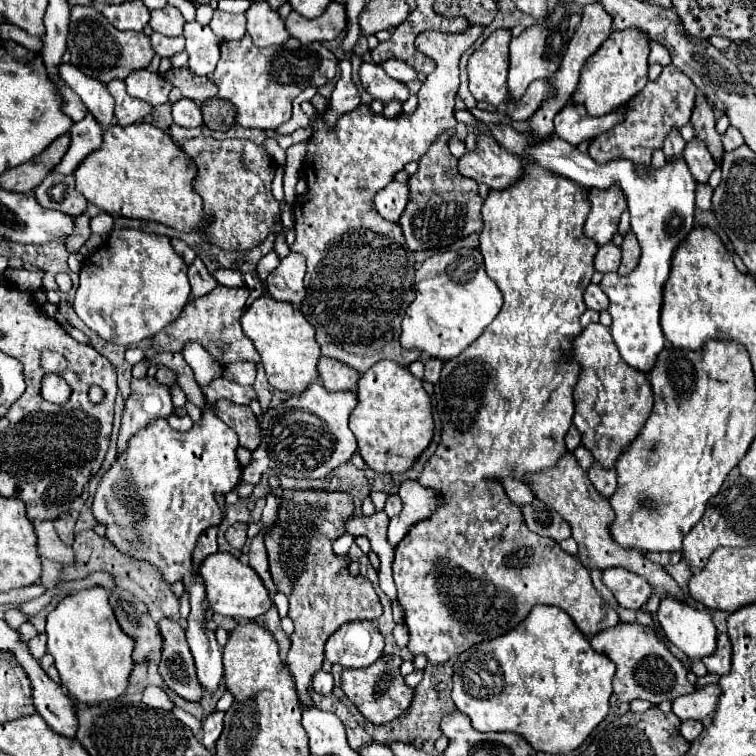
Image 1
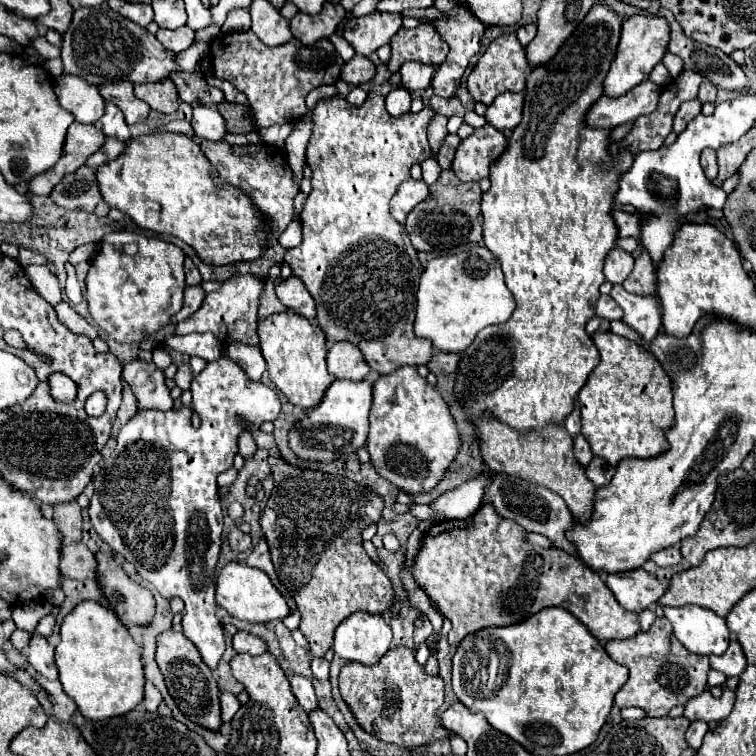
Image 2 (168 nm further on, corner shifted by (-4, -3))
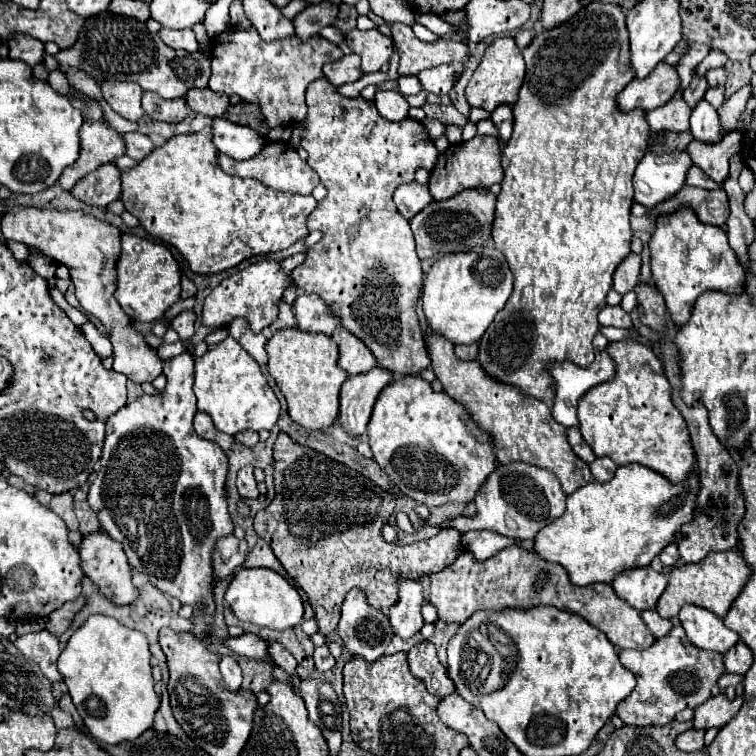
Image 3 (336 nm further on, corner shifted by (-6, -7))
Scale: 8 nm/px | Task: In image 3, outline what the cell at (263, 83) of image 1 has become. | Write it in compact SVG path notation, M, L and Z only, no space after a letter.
M227 28L227 32L221 32L213 38L213 74L209 80L209 88L227 96L237 94L243 102L259 104L269 128L275 128L279 124L295 126L307 114L307 86L323 76L323 64L335 62L341 56L343 50L321 36L313 36L307 42L299 40L297 36L265 42L255 28Z

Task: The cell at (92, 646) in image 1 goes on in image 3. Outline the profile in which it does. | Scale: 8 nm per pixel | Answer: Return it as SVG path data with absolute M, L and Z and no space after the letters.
M89 616L71 636L59 656L59 672L91 738L105 744L123 744L137 740L153 726L161 700L153 688L149 658L147 636L119 624L115 618Z

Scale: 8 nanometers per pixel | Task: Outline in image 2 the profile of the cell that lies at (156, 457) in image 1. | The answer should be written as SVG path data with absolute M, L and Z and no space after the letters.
M227 356L219 358L217 362L209 362L209 364L205 366L205 370L201 372L201 376L197 376L193 382L191 382L191 380L193 380L193 376L191 376L189 364L179 366L179 368L177 368L177 374L175 374L175 382L177 382L177 386L179 386L181 390L189 388L189 384L191 384L193 410L195 410L197 414L201 414L201 426L199 426L199 428L193 428L193 426L191 426L189 420L191 420L191 412L193 412L193 410L187 408L187 406L183 406L181 410L167 410L167 412L159 412L159 410L141 410L141 412L137 412L135 418L133 418L129 424L125 424L125 426L121 428L119 438L117 438L117 446L115 446L115 450L111 452L111 456L99 466L99 472L97 472L95 480L93 480L93 484L95 484L95 494L93 494L91 504L89 504L89 516L91 516L91 524L93 524L93 528L97 530L97 534L113 548L113 552L125 556L125 558L135 566L137 574L139 574L145 582L153 584L153 586L159 590L159 594L161 594L163 598L179 596L179 598L185 602L185 610L183 610L183 634L195 644L195 648L199 650L203 662L205 662L211 670L217 670L219 660L221 660L223 650L225 650L223 628L221 628L219 618L215 616L215 614L217 614L217 602L215 602L215 564L217 564L217 556L219 556L219 550L221 550L221 532L223 532L223 510L221 510L219 496L217 496L217 476L219 476L221 472L229 470L229 468L233 466L233 458L237 456L237 438L239 438L239 434L241 434L241 430L243 430L243 426L239 424L239 418L249 420L249 422L255 424L255 426L259 426L259 424L265 422L265 420L275 420L277 414L279 414L279 410L281 410L281 408L279 408L281 402L279 402L277 394L275 394L271 388L263 386L261 382L251 382L251 380L245 376L245 372L243 372L233 360L229 360Z

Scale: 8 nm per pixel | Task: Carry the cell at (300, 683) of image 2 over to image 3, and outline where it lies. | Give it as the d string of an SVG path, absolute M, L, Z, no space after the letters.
M269 642L269 646L267 646L267 654L273 658L273 662L275 662L279 668L287 670L287 672L293 676L295 692L297 692L297 690L299 690L299 682L301 682L301 678L299 678L297 672L295 672L297 660L291 656L291 652L289 652L287 648L283 648L279 642Z

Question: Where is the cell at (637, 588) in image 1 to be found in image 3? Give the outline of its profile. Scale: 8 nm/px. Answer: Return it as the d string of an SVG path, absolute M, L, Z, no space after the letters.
M651 566L625 570L613 580L615 592L639 612L653 610L665 586L665 576L661 572L655 572Z

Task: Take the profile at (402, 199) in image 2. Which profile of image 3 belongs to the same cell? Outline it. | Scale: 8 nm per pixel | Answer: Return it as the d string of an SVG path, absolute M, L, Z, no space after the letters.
M409 182L395 190L393 202L395 202L397 210L403 214L403 218L411 220L417 212L421 212L431 202L431 194L429 194L427 184Z

